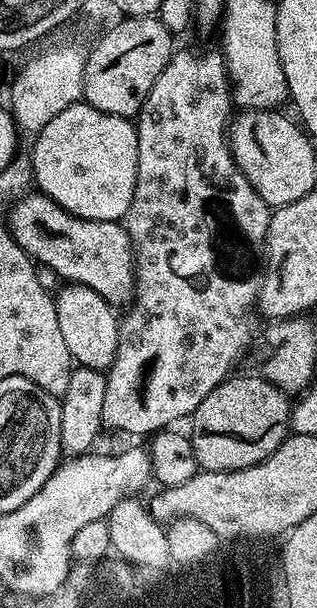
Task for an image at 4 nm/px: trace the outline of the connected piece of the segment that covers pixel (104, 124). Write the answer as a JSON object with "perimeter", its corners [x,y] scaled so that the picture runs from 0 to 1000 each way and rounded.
{"perimeter":[[[243,168],[208,174],[208,181],[183,188],[183,194],[158,194],[148,207],[129,209],[110,224],[114,238],[101,243],[95,262],[107,303],[123,314],[262,362],[379,365],[401,357],[435,286],[435,220],[426,202],[407,192],[334,188],[297,174]]]}

